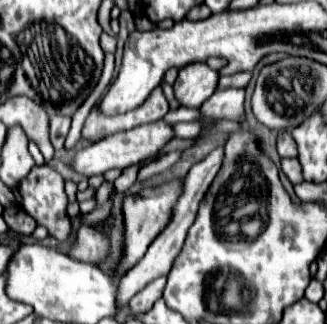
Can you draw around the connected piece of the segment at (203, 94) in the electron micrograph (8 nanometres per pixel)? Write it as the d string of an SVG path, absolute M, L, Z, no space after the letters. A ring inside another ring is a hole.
M194 62L180 68L180 74L174 82L174 96L180 106L200 108L208 100L218 84L218 72L208 68L204 62Z

